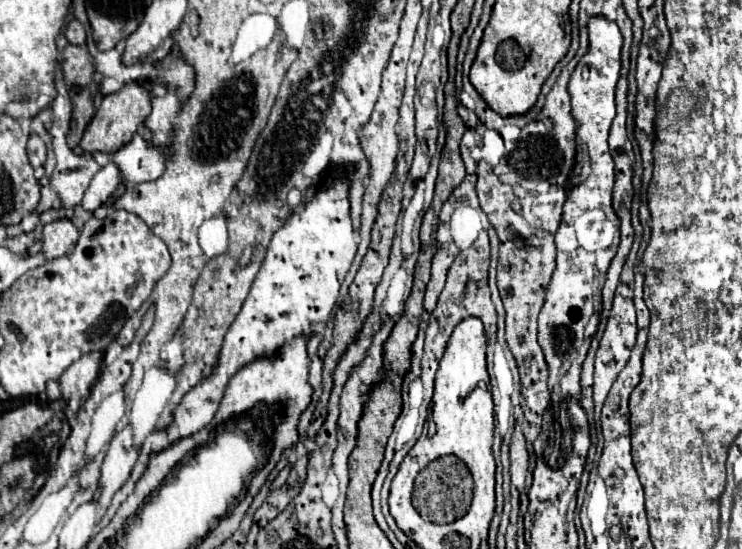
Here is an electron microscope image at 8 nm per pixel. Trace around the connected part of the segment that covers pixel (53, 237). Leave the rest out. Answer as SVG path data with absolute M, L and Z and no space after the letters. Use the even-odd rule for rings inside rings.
M56 219L52 223L46 223L42 229L42 253L46 259L56 259L66 253L72 253L76 241L78 241L78 229L70 219Z

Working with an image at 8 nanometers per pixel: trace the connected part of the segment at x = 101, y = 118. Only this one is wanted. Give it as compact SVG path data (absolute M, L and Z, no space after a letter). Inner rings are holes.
M128 83L120 91L106 95L102 99L100 109L96 111L96 115L92 117L92 121L88 123L88 127L80 139L82 151L86 151L86 153L114 153L114 151L118 151L134 137L134 133L138 131L138 127L142 125L142 121L148 113L150 113L150 93L140 83Z

